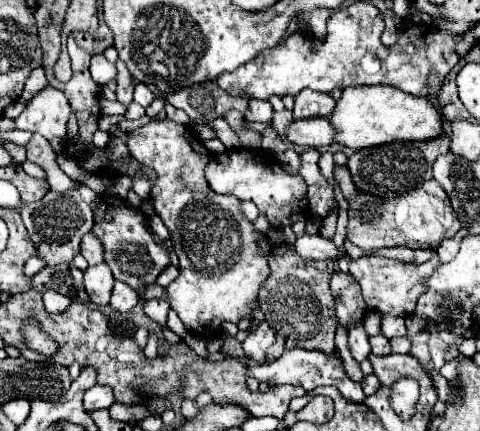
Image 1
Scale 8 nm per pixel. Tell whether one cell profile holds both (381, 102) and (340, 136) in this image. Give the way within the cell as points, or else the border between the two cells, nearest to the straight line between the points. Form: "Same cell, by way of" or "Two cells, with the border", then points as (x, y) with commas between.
Same cell, by way of (341, 136)

